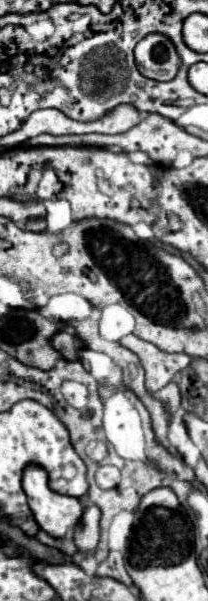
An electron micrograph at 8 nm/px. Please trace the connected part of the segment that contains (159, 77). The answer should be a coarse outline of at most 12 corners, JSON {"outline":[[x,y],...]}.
{"outline":[[146,35],[134,49],[142,75],[170,81],[180,69],[174,43]]}

